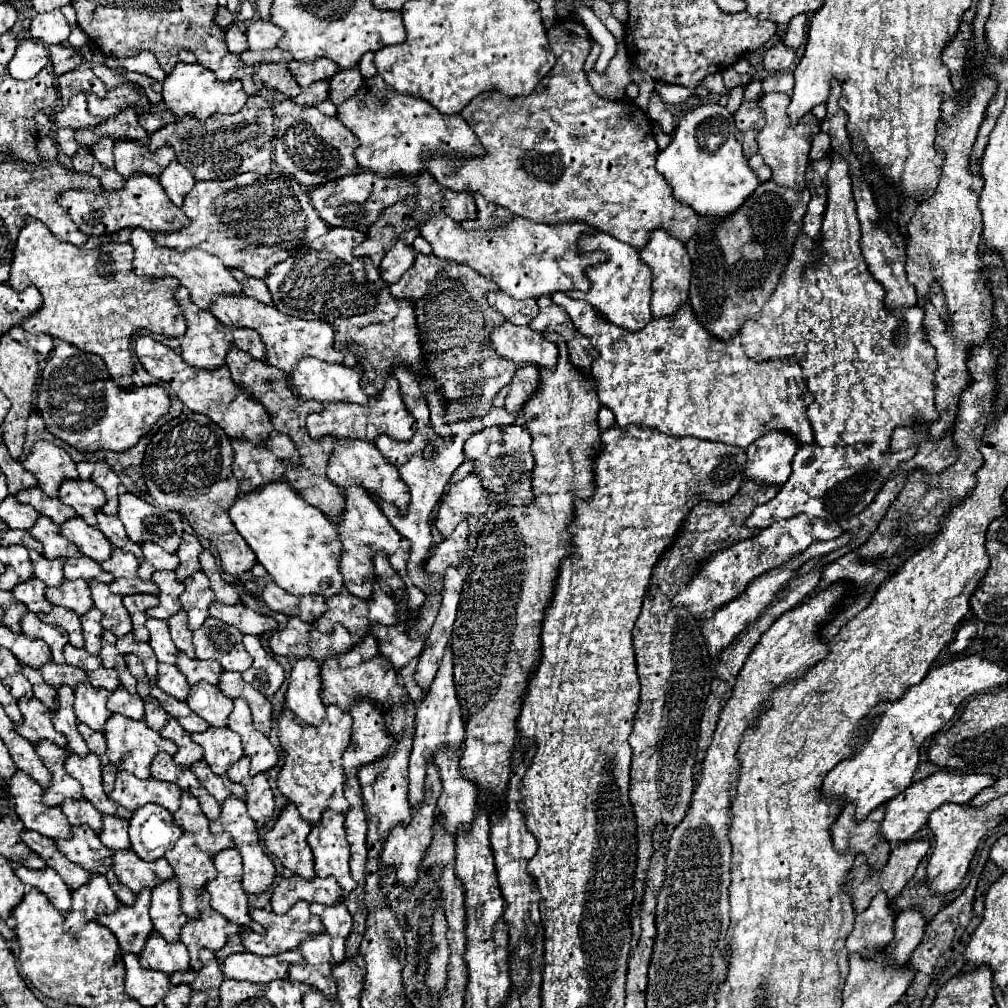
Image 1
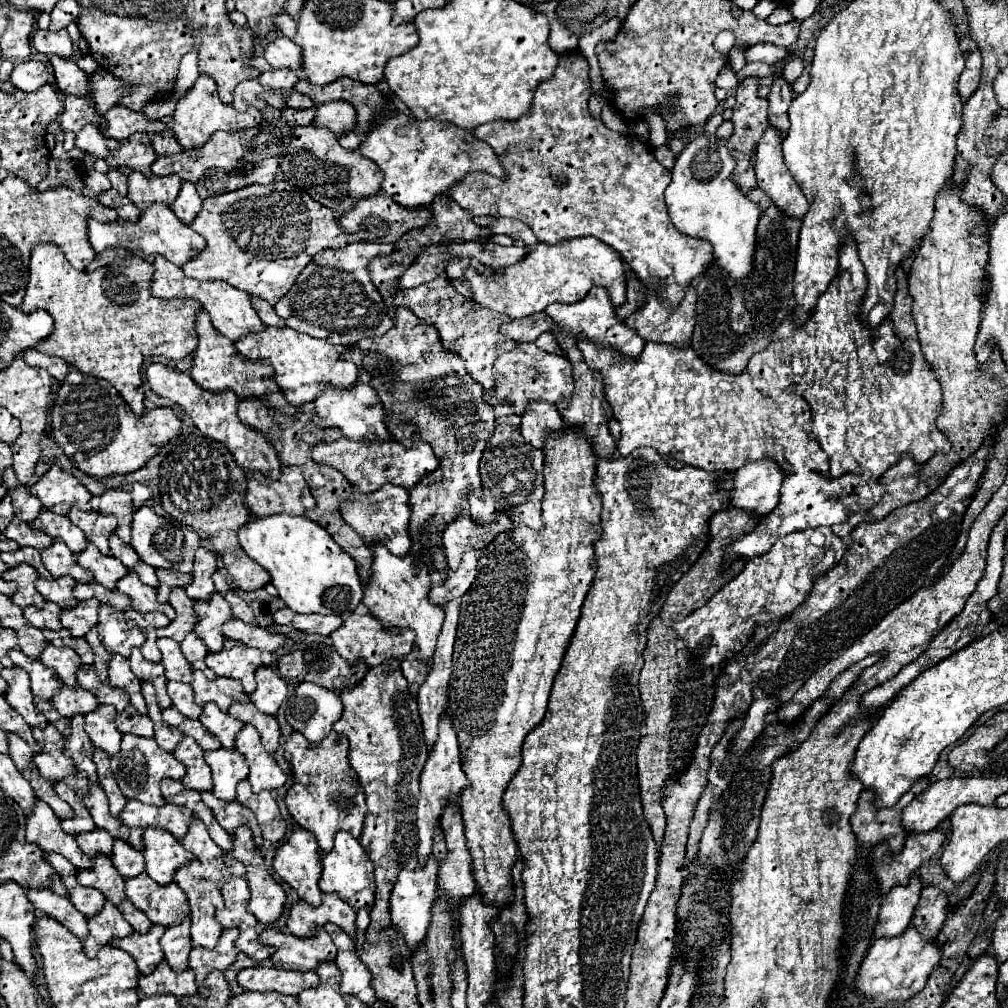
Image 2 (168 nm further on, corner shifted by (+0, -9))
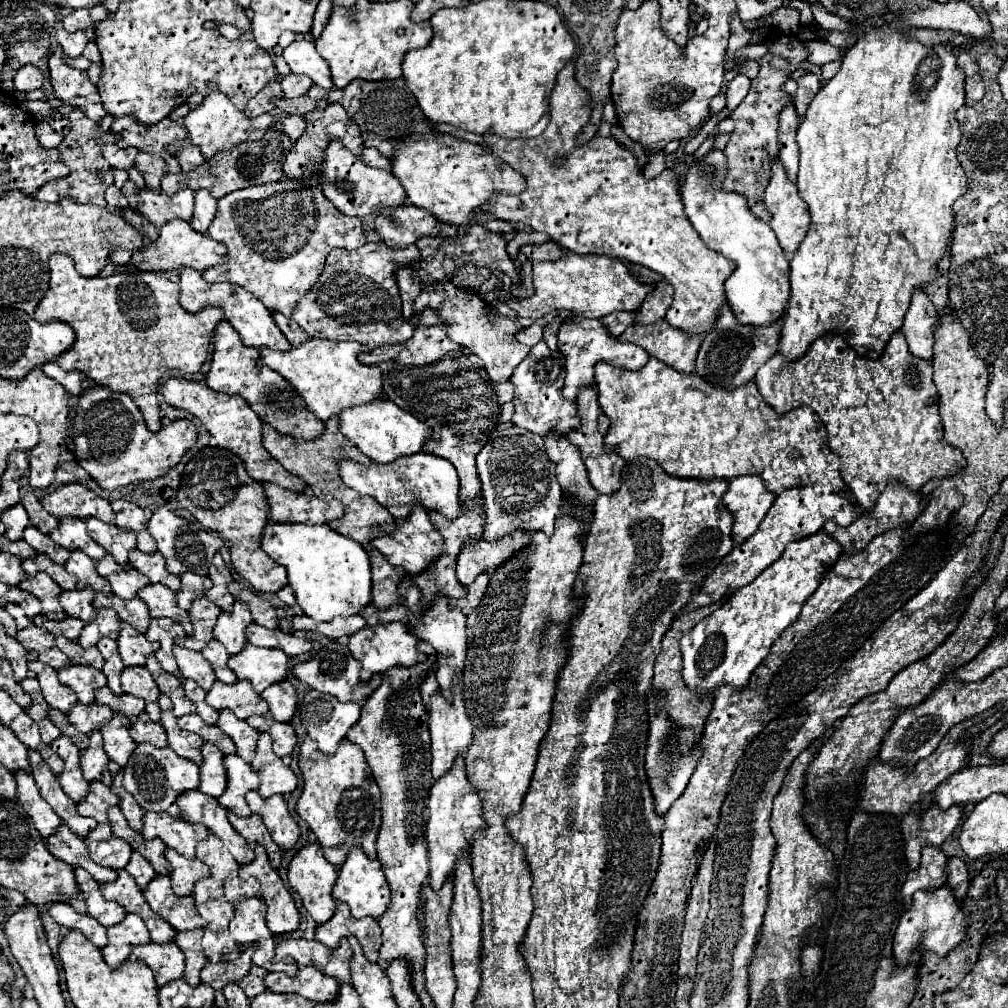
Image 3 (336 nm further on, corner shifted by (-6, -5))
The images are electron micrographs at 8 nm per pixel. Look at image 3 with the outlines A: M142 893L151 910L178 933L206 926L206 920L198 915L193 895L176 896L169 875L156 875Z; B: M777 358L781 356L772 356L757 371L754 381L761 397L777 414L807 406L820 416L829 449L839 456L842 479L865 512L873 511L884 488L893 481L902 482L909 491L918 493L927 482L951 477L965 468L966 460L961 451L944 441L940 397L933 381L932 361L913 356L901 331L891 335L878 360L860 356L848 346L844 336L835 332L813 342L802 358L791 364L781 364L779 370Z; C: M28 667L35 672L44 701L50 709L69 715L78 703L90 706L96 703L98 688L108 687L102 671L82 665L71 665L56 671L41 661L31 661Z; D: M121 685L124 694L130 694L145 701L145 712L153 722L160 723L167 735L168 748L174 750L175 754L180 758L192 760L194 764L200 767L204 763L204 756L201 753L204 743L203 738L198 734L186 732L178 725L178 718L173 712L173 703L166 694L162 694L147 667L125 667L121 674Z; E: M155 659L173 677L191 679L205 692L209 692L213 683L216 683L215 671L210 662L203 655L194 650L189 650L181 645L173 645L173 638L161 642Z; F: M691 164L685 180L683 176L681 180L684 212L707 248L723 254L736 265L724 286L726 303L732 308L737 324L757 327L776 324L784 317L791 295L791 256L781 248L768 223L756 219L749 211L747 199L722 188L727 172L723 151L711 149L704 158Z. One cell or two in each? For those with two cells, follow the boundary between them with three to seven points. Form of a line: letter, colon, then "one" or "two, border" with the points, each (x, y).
A: one
B: one
C: two, border (58, 671), (58, 679), (73, 692), (78, 702)
D: two, border (161, 693), (157, 700), (160, 722)
E: two, border (173, 645), (171, 647), (172, 654), (182, 678)
F: one

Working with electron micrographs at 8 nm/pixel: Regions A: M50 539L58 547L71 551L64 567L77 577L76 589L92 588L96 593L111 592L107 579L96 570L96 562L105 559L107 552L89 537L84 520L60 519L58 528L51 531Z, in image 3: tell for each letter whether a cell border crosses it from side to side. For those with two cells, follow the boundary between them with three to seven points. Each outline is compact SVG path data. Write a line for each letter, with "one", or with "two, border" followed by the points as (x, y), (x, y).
A: two, border (71, 551), (84, 551), (95, 563)

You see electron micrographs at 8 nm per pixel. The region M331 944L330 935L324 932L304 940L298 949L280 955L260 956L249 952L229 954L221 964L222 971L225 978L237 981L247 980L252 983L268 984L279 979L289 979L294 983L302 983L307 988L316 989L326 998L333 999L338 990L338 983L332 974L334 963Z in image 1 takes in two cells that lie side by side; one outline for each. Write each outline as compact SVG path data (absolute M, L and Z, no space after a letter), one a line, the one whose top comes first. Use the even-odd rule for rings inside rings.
M326 932L300 943L298 951L303 954L304 964L292 964L288 970L288 979L316 989L326 998L335 998L338 983L332 974L334 963L331 944L330 935Z
M298 949L271 956L249 952L229 954L221 966L225 978L268 984L288 979L288 970L292 964L304 964L303 954Z

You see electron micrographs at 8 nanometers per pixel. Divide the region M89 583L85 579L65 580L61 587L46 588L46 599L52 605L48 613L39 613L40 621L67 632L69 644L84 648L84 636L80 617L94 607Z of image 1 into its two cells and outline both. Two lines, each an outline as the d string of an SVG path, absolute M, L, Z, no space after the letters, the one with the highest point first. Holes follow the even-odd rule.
M85 579L65 580L61 587L46 588L46 599L52 606L66 607L82 617L94 607L89 587Z
M52 606L48 613L37 614L40 621L48 625L60 628L67 632L69 644L74 648L84 648L84 636L80 617L75 611L66 607Z

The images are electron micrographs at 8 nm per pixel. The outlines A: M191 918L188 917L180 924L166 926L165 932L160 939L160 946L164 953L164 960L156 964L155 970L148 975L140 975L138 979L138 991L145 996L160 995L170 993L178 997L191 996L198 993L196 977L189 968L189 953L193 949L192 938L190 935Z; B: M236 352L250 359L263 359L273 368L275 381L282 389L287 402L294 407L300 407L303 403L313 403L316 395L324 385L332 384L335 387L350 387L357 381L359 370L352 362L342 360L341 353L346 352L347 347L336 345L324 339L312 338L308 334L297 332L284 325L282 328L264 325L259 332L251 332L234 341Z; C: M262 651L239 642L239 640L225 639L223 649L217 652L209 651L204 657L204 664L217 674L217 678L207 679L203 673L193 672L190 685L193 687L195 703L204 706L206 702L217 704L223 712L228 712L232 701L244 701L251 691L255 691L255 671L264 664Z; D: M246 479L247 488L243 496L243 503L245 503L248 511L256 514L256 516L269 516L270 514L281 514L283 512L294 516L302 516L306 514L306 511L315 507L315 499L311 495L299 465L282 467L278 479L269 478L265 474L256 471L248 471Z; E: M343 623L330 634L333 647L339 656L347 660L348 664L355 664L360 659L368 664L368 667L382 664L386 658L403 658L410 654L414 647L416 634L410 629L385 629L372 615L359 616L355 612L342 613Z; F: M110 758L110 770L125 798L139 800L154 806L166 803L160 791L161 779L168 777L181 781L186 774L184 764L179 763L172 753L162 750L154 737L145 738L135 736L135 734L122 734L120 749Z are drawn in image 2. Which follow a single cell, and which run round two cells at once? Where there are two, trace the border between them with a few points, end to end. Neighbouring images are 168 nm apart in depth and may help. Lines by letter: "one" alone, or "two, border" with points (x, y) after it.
A: two, border (164, 958), (176, 971), (181, 971), (188, 967)
B: one
C: two, border (218, 676), (224, 675), (236, 679), (241, 685), (245, 696)
D: one
E: one
F: one

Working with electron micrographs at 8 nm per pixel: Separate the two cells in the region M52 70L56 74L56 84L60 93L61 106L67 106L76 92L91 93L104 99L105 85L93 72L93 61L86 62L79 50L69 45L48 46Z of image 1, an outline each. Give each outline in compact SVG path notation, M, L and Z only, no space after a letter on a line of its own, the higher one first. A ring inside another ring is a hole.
M55 44L48 46L48 49L53 64L52 70L57 77L69 71L74 71L76 67L85 62L79 50L69 47L69 45Z
M85 61L84 64L76 67L74 71L69 71L56 78L61 106L67 106L76 92L91 93L99 96L99 99L104 99L107 91L103 81L95 76L93 64L93 61Z

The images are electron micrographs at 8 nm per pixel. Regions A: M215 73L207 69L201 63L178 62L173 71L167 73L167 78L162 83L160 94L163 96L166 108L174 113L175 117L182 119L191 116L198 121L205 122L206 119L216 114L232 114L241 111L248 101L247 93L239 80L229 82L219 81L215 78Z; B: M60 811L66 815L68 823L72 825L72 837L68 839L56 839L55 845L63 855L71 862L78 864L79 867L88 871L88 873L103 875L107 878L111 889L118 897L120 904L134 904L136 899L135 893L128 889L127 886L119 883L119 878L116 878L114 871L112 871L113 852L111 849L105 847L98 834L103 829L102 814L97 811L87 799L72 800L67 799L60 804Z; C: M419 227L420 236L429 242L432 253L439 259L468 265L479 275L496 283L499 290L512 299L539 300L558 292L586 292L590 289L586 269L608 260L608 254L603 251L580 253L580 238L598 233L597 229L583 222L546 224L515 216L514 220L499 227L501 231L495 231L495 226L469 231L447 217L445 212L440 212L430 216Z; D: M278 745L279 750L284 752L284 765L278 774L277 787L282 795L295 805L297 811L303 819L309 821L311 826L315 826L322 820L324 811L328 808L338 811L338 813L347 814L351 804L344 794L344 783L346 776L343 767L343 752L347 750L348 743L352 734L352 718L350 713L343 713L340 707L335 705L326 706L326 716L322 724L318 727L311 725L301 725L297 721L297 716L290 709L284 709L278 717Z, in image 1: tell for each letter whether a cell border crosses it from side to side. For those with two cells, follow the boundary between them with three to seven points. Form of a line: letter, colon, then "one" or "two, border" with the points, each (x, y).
A: one
B: two, border (72, 827), (84, 824), (97, 834)
C: one
D: one

